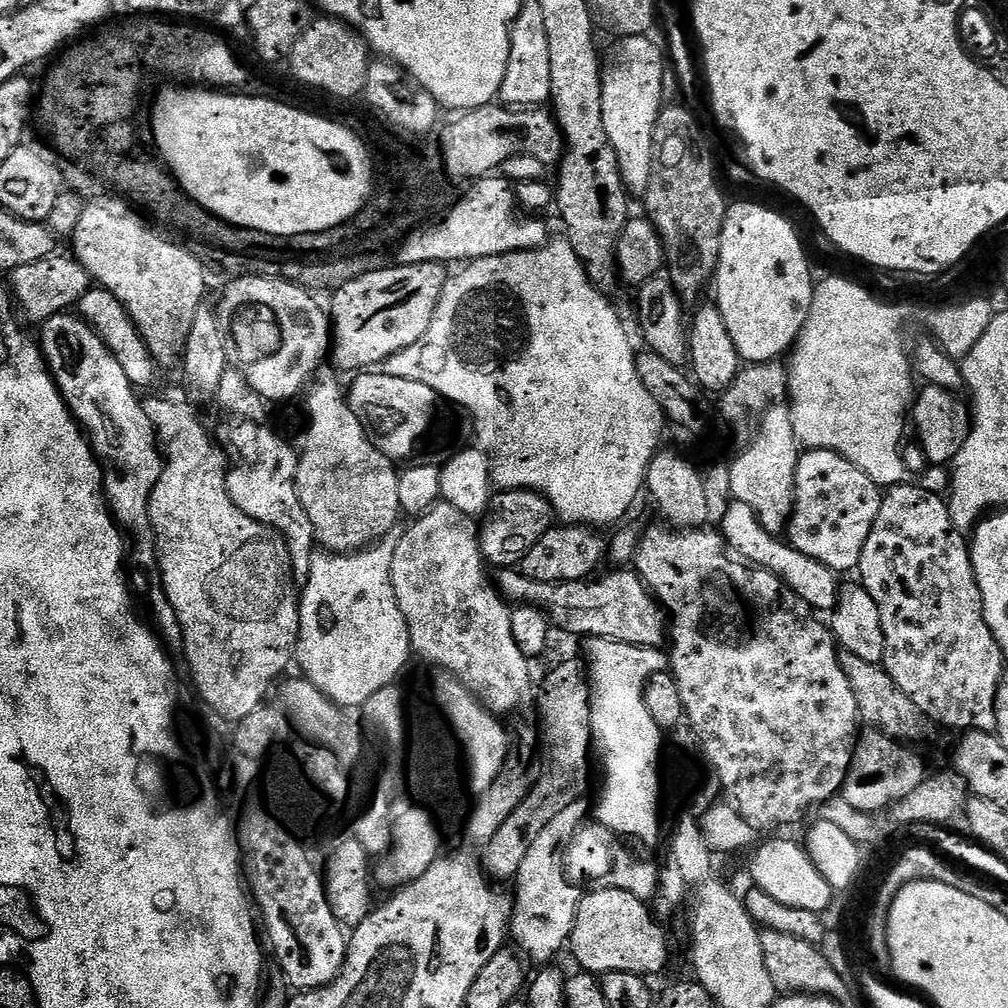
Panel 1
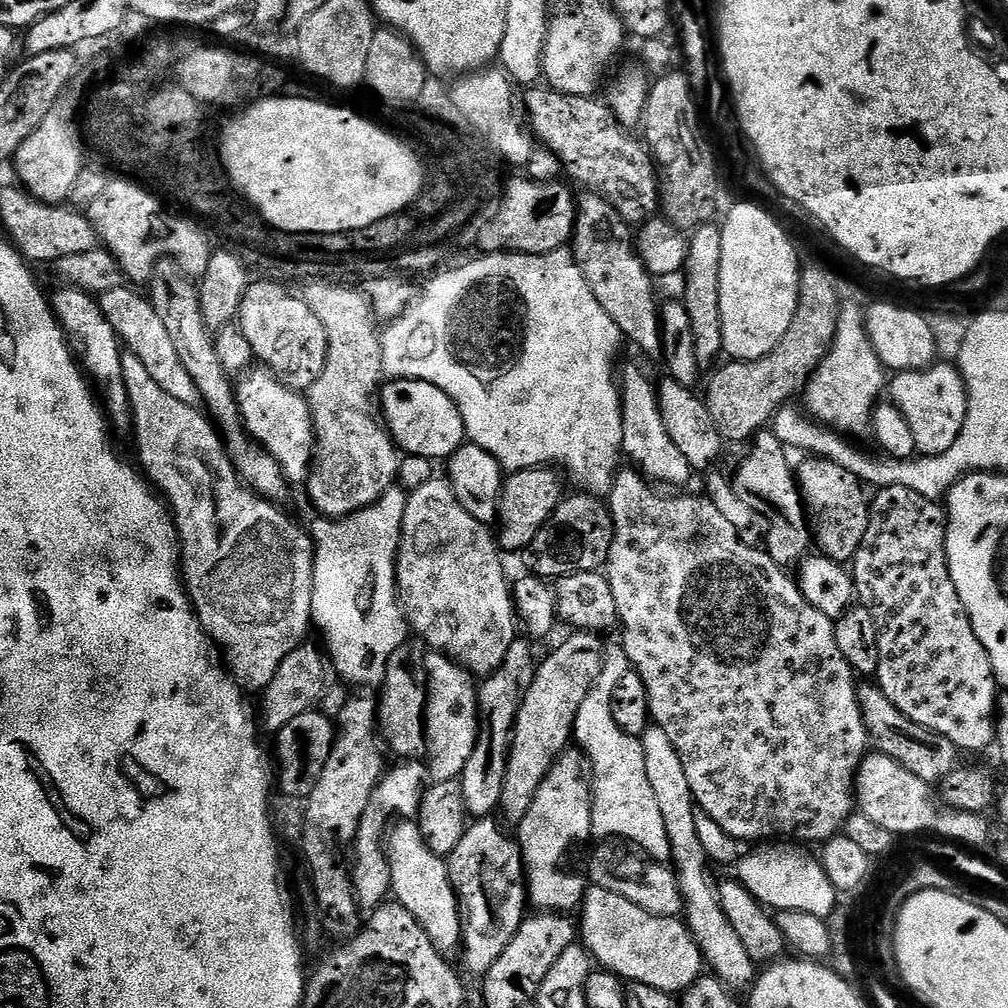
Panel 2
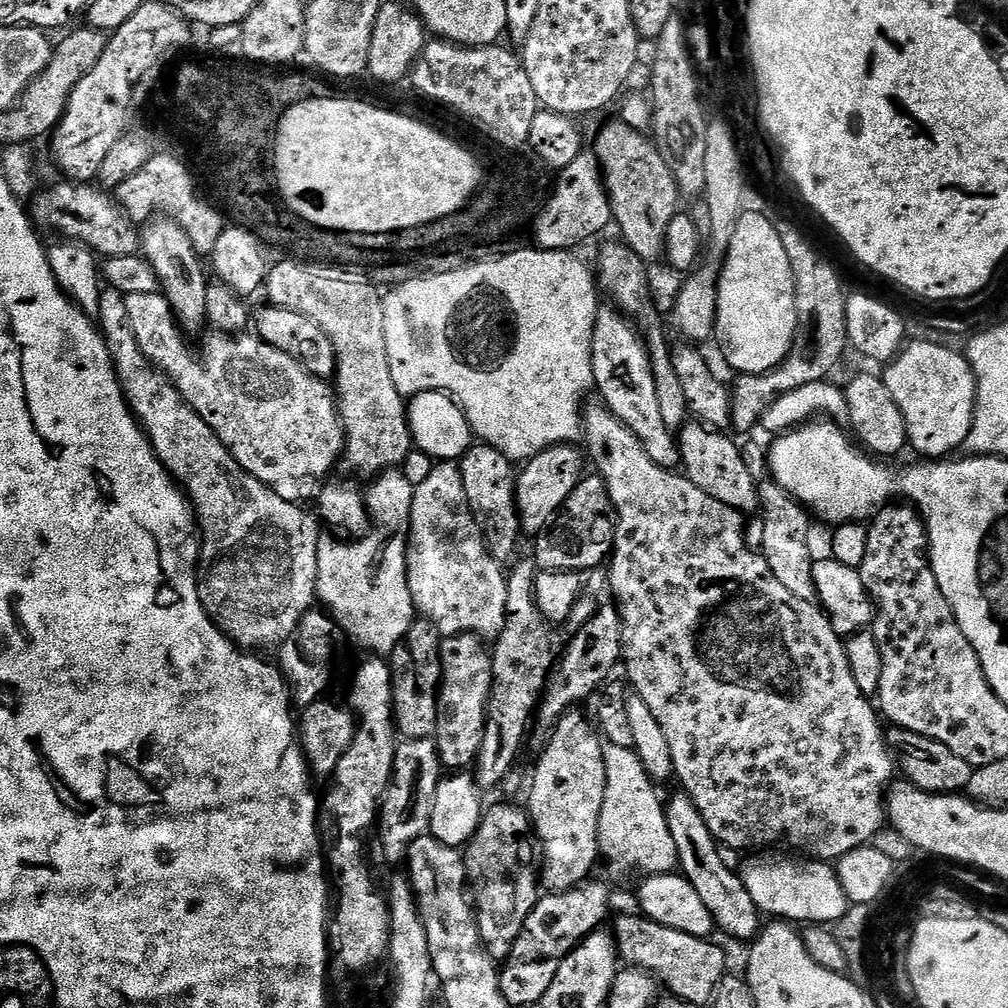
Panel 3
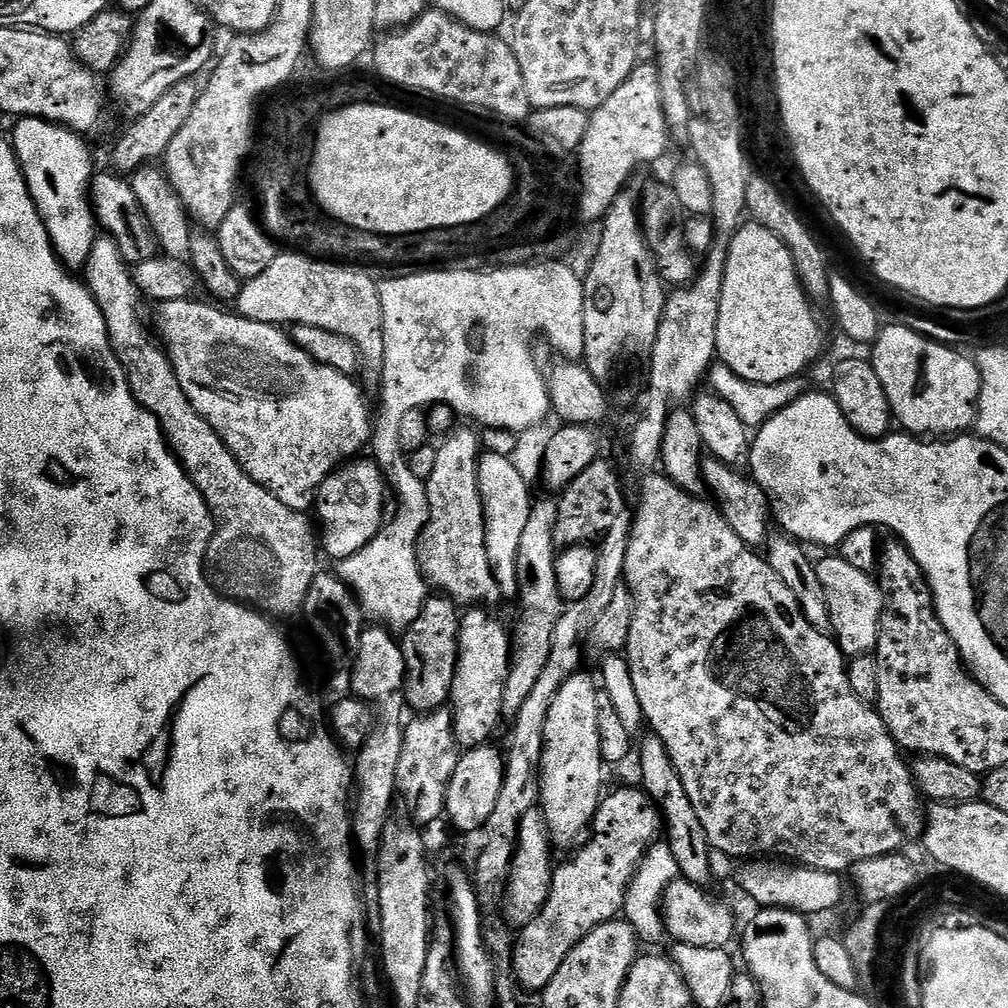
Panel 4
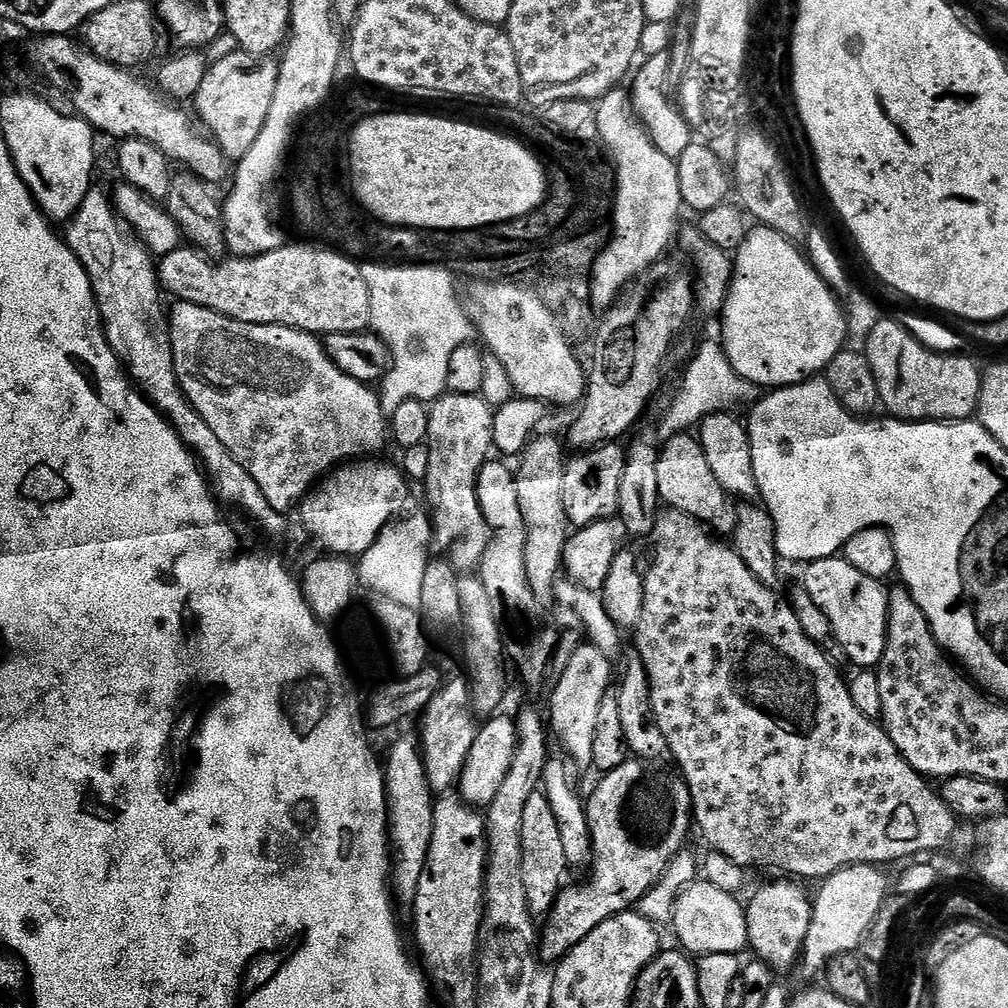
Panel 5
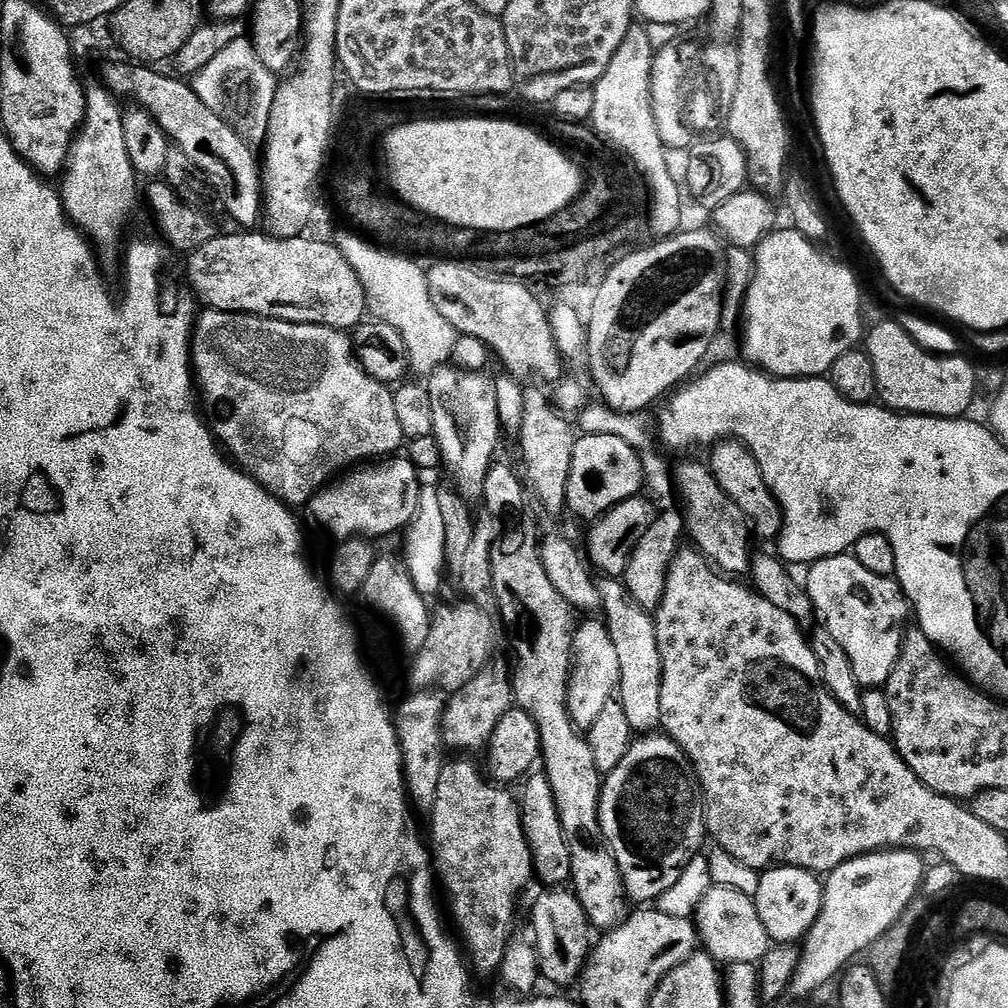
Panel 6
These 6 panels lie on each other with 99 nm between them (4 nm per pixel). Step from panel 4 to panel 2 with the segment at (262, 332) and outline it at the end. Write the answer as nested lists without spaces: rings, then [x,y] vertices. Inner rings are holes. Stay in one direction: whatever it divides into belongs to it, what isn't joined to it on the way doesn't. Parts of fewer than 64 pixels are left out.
[[[121,286],[114,290],[106,290],[106,294],[98,297],[100,309],[115,330],[121,345],[131,355],[137,356],[146,366],[150,378],[170,394],[170,398],[180,400],[184,404],[192,404],[197,399],[196,387],[190,382],[190,376],[182,366],[182,360],[178,358],[178,352],[174,350],[174,344],[166,334],[166,326],[162,326],[162,318],[158,318],[156,308],[147,295],[139,296],[137,289],[132,286]],[[263,366],[253,367],[239,377],[234,395],[240,407],[245,432],[276,459],[289,485],[303,485],[312,467],[314,447],[312,415],[308,410],[307,399],[301,393],[285,387]]]

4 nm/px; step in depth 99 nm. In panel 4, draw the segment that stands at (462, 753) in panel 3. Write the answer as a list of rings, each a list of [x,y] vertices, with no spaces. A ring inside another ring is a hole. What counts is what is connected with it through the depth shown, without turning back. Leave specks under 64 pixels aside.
[[[474,606],[467,609],[460,619],[459,654],[455,668],[450,711],[452,721],[455,723],[456,743],[466,750],[487,743],[492,738],[491,734],[495,730],[496,724],[502,720],[502,690],[511,660],[510,634],[508,630],[506,632],[502,623],[487,612],[489,611],[483,607]]]

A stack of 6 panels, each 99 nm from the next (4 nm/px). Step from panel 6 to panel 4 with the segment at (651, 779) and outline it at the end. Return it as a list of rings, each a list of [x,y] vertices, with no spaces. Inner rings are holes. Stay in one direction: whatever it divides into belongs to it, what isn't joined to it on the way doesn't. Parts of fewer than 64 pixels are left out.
[[[643,787],[610,792],[600,801],[600,809],[592,819],[590,835],[579,849],[581,852],[555,869],[550,894],[542,910],[519,929],[512,968],[521,989],[543,993],[550,978],[558,974],[558,966],[566,962],[566,954],[570,954],[590,930],[617,919],[623,913],[629,882],[640,869],[648,849],[661,839],[664,818]]]

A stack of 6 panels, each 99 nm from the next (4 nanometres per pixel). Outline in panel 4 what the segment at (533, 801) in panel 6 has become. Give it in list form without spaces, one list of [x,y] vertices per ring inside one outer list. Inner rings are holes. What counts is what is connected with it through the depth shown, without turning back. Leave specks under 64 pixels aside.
[[[539,807],[526,810],[526,818],[522,818],[518,830],[516,853],[512,859],[512,869],[508,875],[508,890],[504,893],[502,901],[502,915],[509,925],[529,924],[542,910],[552,886],[554,873],[552,852],[554,853],[554,845],[548,833],[543,812],[540,811]]]

